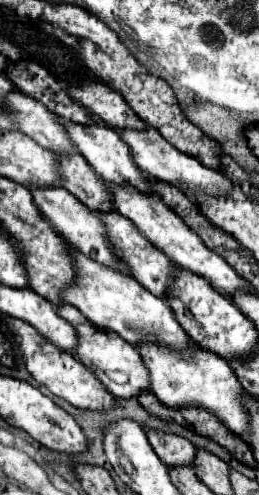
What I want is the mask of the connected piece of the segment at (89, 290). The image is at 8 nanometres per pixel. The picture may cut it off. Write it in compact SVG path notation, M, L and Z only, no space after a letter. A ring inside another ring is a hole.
M78 252L74 260L78 260L78 284L74 284L70 292L66 292L66 304L76 306L92 324L120 334L130 344L138 344L140 340L160 342L162 346L188 352L190 338L176 322L172 310L162 298L150 294L132 276L126 276L124 272L118 272L114 268L106 268L96 260L82 256L82 252Z

